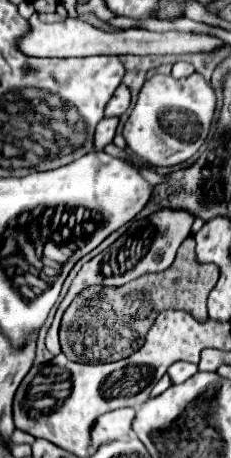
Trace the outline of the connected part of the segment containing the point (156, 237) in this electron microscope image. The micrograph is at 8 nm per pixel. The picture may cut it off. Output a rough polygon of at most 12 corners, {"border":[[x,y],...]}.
{"border":[[163,209],[93,257],[57,309],[91,285],[165,271],[193,215]]}

